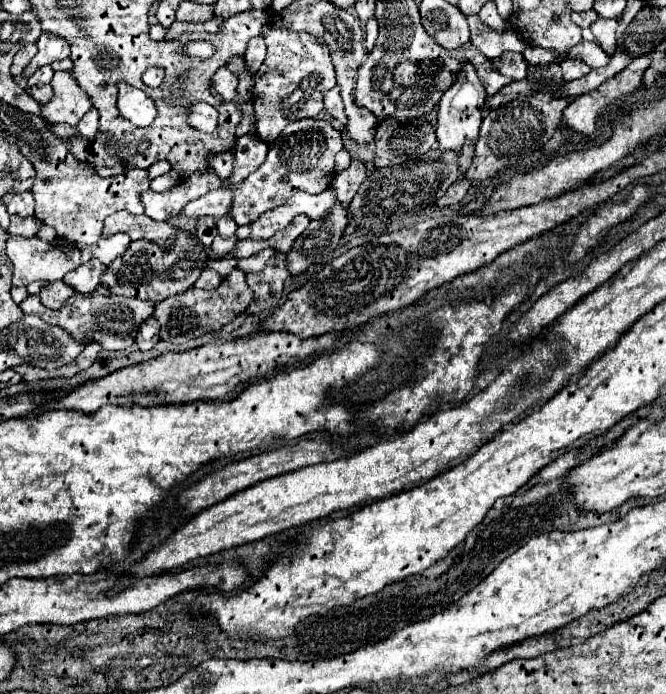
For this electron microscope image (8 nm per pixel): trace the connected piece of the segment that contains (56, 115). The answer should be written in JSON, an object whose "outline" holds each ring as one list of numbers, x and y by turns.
{"outline":[[55,72,51,86,55,88,55,98,41,108,43,118,51,124,67,122,77,126,77,122,93,108,89,96,69,72]]}

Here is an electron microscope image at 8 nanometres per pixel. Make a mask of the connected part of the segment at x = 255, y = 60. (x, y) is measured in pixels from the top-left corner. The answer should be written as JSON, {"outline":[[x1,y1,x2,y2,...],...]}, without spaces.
{"outline":[[262,35,252,38,247,45,244,59,246,69,255,74,263,64,266,56,266,44]]}

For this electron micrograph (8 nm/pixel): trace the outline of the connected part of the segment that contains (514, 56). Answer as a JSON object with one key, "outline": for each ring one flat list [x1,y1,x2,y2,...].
{"outline":[[505,52,497,60,493,60,493,64,501,74,513,80,521,80,521,76,525,76,525,58,519,52]]}

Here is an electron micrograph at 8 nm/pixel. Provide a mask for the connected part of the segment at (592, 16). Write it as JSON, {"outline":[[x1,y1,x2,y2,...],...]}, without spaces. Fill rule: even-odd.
{"outline":[[589,10,589,12,573,12,573,22,579,24,581,28,589,28,593,24,593,20,597,20,597,12]]}

